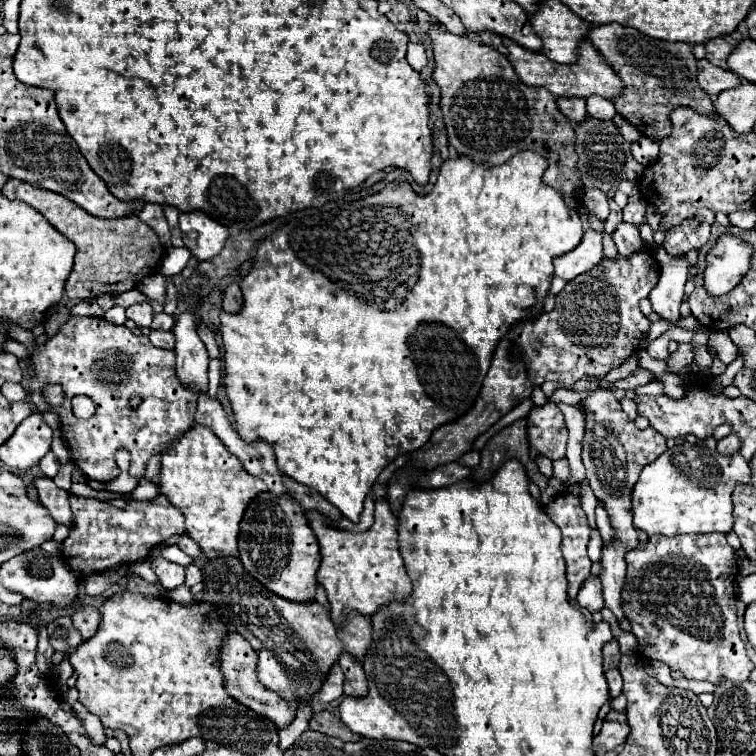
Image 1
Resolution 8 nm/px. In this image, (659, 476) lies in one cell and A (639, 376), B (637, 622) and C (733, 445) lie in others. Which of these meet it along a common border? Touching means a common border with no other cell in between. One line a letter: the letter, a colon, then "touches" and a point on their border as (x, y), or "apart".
A: apart
B: touches (687, 533)
C: touches (726, 453)

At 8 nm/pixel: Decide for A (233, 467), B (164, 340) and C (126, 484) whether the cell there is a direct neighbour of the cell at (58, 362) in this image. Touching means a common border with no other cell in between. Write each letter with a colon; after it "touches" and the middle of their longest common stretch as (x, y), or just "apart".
A: touches (177, 440)
B: touches (158, 346)
C: touches (135, 475)

